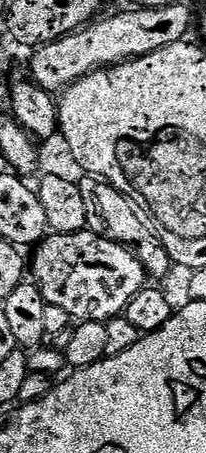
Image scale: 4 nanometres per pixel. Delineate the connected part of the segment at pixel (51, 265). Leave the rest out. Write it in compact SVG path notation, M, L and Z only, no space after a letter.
M89 233L51 234L37 244L38 251L32 255L32 279L38 284L40 293L52 306L61 307L70 315L73 322L100 322L107 324L111 319L119 318L134 302L134 298L147 286L148 274L146 267L134 252L114 242L113 239L99 237Z

